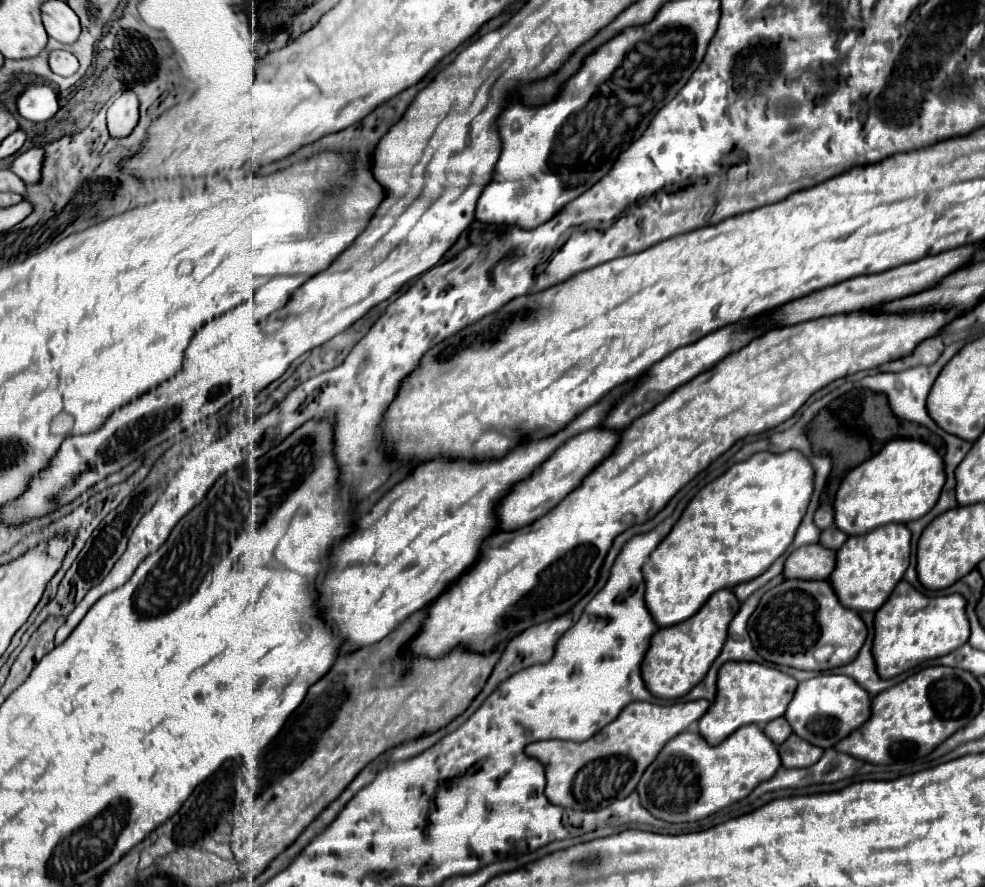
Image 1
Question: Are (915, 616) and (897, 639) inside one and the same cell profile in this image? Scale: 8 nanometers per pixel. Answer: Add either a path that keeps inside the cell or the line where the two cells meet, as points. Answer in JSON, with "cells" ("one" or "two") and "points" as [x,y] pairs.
{"cells":"one","points":[[909,630]]}

